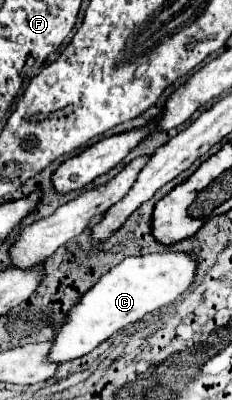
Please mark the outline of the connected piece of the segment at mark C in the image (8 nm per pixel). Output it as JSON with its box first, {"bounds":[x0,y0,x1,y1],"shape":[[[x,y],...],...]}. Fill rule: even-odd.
{"bounds":[50,251,198,363],"shape":[[[184,251],[126,257],[120,265],[102,275],[100,281],[82,295],[80,303],[68,311],[66,323],[54,335],[50,359],[56,363],[64,363],[82,357],[126,325],[132,325],[144,315],[174,303],[194,283],[196,269],[198,257]]]}

